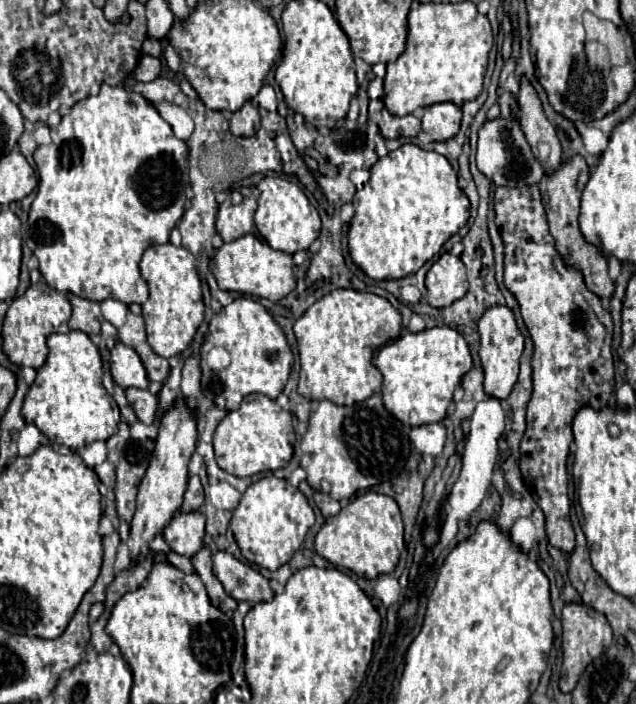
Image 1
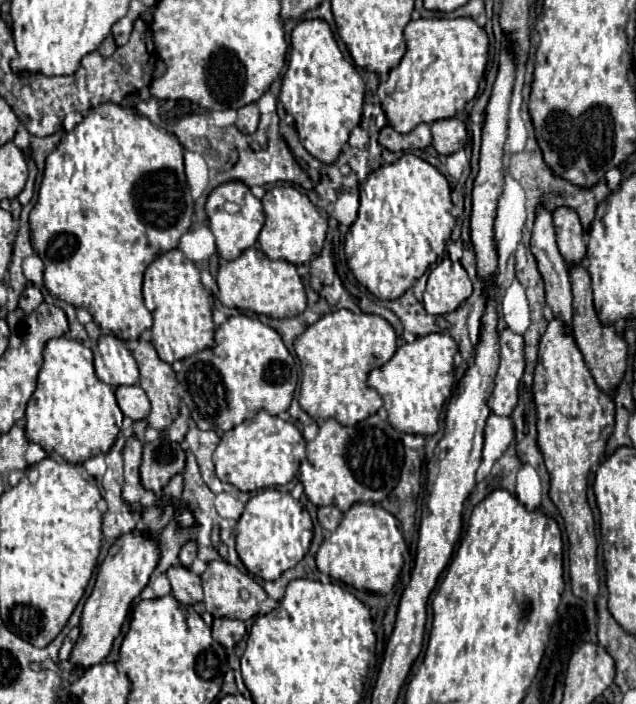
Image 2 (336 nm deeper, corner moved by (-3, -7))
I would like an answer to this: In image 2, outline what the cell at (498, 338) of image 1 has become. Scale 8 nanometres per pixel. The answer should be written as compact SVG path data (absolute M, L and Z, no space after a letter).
M502 330L500 338L500 368L494 380L494 392L488 406L498 416L510 416L518 402L518 386L524 372L524 338L512 330Z

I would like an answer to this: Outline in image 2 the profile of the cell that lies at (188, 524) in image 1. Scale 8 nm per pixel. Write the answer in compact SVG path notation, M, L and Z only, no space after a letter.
M176 564L168 568L166 572L170 586L172 586L172 596L182 602L182 604L194 604L202 600L202 582L200 576L194 574L190 568Z

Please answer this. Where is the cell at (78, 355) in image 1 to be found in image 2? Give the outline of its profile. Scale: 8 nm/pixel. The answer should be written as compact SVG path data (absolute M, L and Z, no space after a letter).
M66 336L54 338L44 348L38 388L26 408L26 438L40 444L48 454L56 452L68 462L82 464L90 456L108 452L114 444L120 432L112 414L114 406L114 390L94 372L92 350Z

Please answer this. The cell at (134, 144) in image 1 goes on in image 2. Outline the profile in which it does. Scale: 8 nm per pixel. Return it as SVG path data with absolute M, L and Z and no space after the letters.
M104 102L98 108L92 108L84 120L64 136L64 140L54 148L54 152L46 158L46 168L44 168L44 178L40 182L40 190L38 190L38 202L30 212L30 236L32 236L32 246L34 252L42 258L44 262L44 286L48 288L48 292L58 298L64 300L76 308L86 308L94 322L100 328L108 328L114 336L122 338L122 340L132 340L132 338L140 338L140 334L144 330L148 330L152 326L152 314L148 312L148 308L144 306L144 298L142 298L142 276L146 266L162 252L174 250L178 248L178 240L180 236L192 226L192 214L194 214L194 202L192 196L186 194L186 210L180 210L180 198L184 198L184 190L186 190L186 176L184 176L184 162L182 162L182 146L178 142L178 138L174 134L162 132L158 130L146 116L138 114L136 108L126 108L120 104L112 104L112 102Z

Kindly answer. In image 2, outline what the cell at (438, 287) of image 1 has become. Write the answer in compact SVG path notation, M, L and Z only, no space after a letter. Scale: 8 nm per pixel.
M444 258L428 276L424 308L428 314L454 312L472 294L472 282L460 262Z

